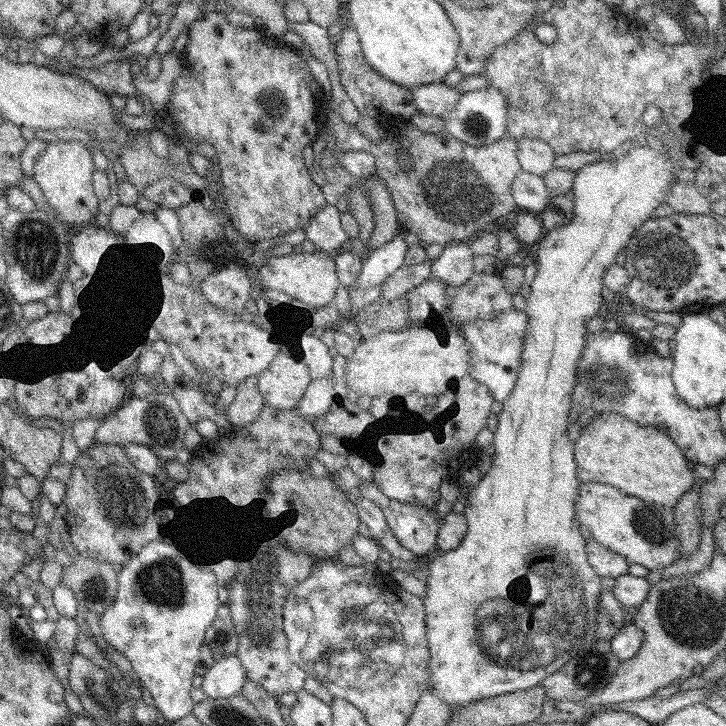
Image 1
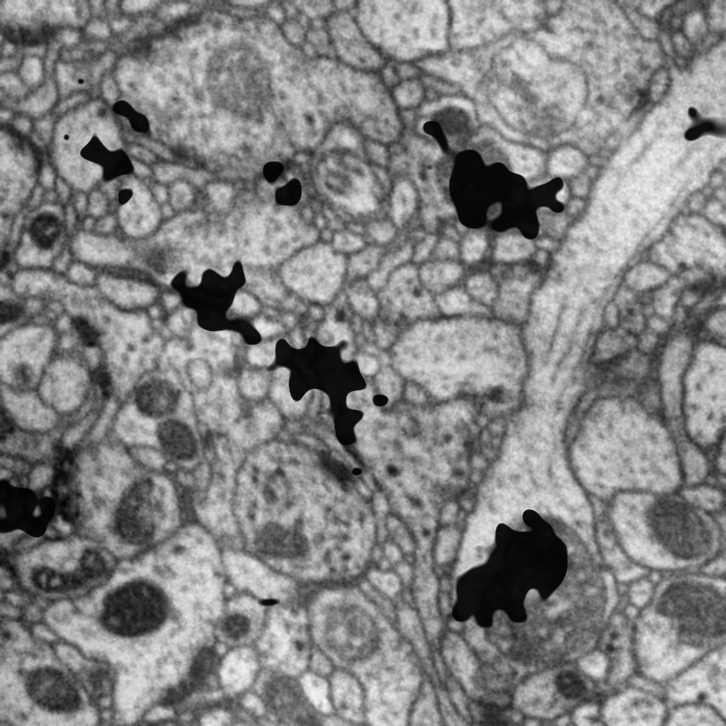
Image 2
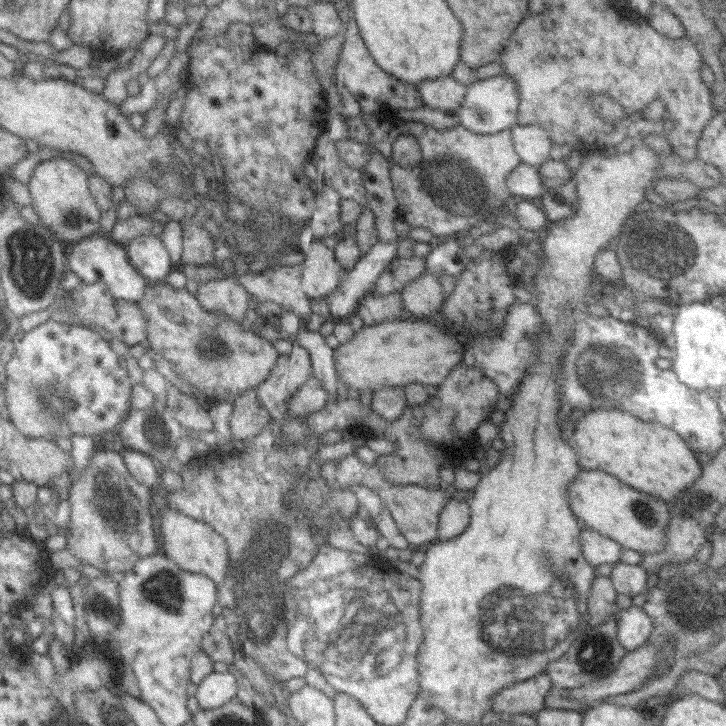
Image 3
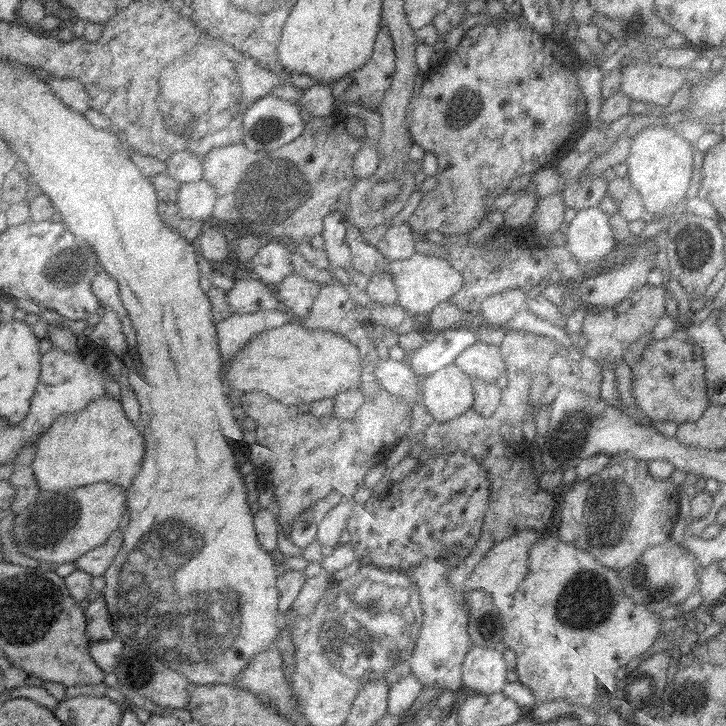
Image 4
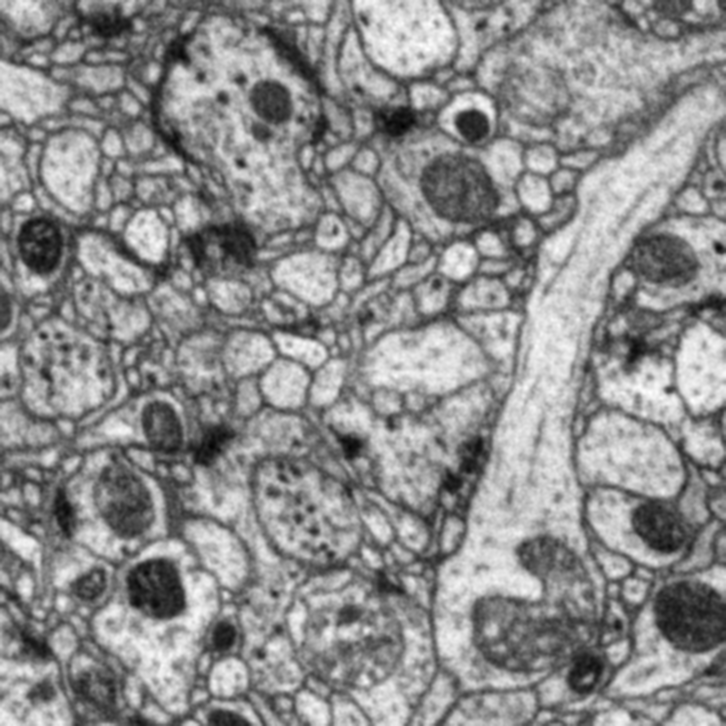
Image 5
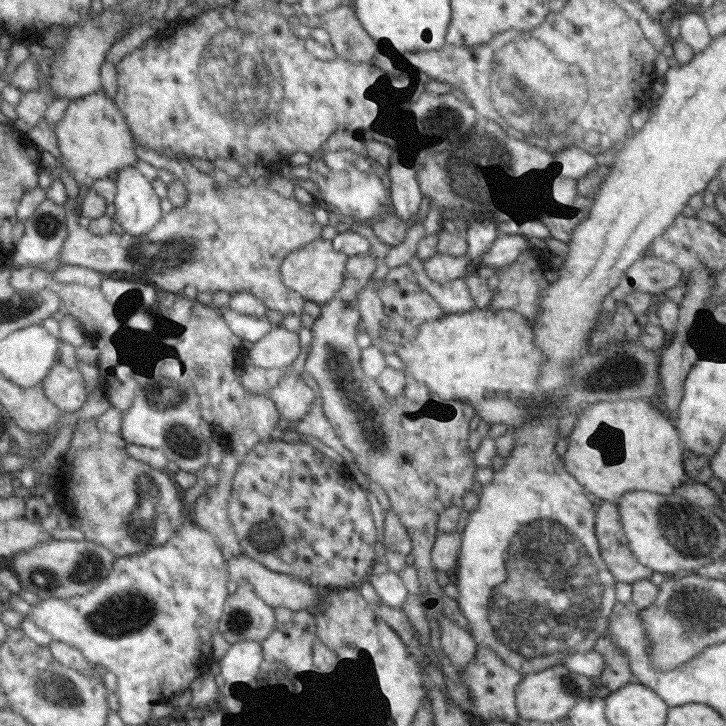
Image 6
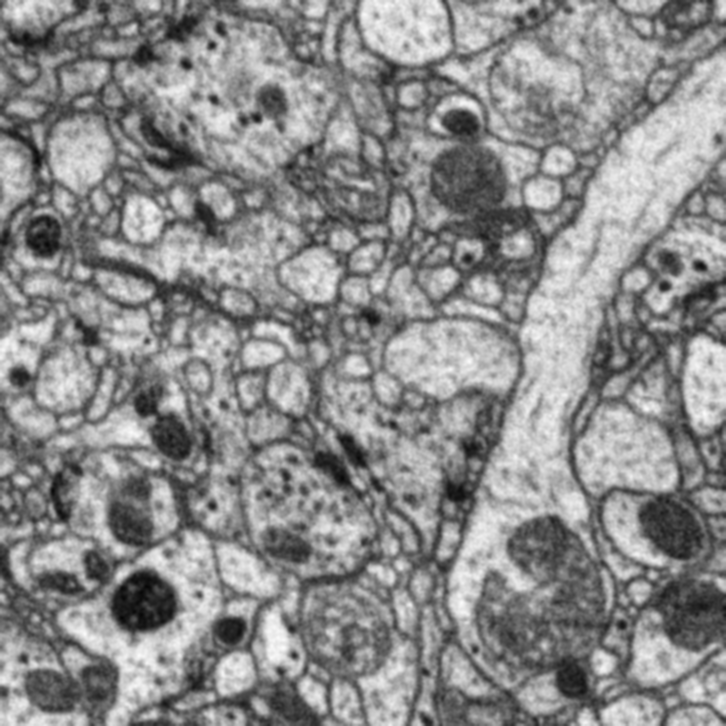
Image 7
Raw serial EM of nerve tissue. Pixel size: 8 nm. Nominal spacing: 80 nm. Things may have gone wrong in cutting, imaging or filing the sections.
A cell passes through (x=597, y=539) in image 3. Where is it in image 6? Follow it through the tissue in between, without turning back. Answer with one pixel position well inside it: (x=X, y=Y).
(x=619, y=558)

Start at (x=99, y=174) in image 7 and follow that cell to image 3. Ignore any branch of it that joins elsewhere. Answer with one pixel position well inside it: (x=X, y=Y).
(x=60, y=189)

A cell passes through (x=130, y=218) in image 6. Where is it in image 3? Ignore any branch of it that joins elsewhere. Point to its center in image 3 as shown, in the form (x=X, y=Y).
(x=147, y=254)

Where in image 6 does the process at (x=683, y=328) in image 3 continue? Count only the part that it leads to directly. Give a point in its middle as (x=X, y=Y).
(x=719, y=391)

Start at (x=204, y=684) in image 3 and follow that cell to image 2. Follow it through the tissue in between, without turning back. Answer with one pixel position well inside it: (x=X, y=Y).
(x=239, y=669)

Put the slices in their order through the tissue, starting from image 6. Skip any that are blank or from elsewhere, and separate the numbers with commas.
6, 2, 7, 4, 5, 1, 3

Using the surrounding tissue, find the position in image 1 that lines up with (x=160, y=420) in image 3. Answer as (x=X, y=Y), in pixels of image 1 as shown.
(x=161, y=410)

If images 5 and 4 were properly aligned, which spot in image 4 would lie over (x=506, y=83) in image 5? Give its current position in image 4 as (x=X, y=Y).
(x=229, y=89)

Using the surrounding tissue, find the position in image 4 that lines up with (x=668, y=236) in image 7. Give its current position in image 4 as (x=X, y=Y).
(x=67, y=242)

